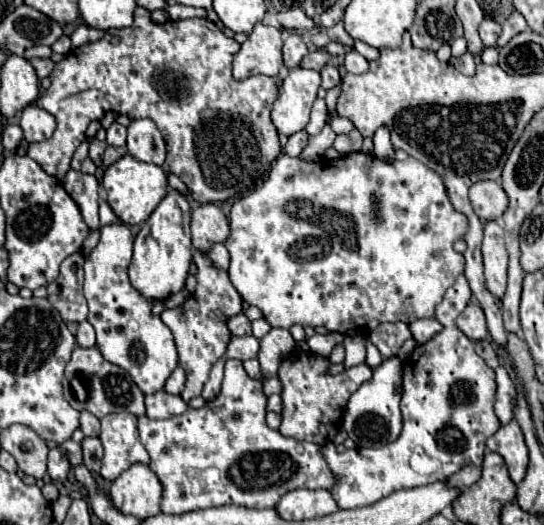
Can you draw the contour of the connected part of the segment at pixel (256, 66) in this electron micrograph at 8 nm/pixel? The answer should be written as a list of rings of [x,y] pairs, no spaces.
[[[257,23],[247,41],[241,45],[233,61],[233,77],[247,79],[249,75],[279,77],[283,67],[281,31]]]

